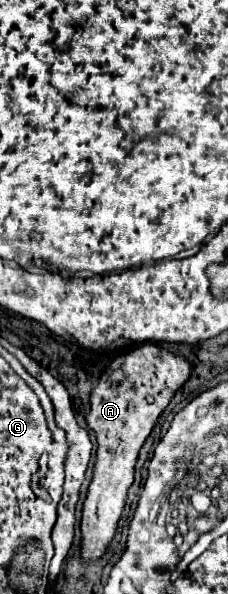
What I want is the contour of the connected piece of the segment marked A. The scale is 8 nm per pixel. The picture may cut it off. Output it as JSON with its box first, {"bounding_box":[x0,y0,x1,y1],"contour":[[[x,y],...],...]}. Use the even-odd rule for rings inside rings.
{"bounding_box":[80,344,190,562],"contour":[[[142,344],[126,356],[118,356],[112,362],[112,370],[102,376],[98,386],[92,390],[90,398],[90,412],[86,416],[88,426],[96,432],[96,462],[94,462],[94,478],[88,486],[88,494],[84,500],[82,510],[82,548],[80,556],[82,562],[94,562],[106,554],[110,548],[120,516],[126,506],[126,494],[134,480],[134,466],[138,452],[152,432],[158,416],[172,400],[174,392],[188,380],[190,376],[190,362],[182,356],[176,356],[156,344]],[[121,369],[124,380],[116,384],[108,384],[108,374],[112,370]]]}

